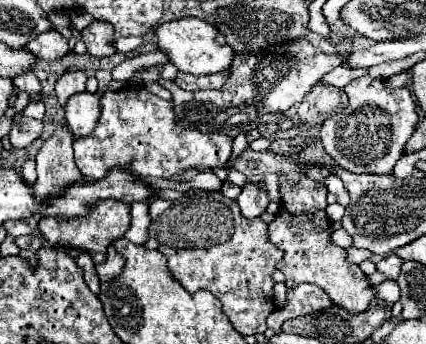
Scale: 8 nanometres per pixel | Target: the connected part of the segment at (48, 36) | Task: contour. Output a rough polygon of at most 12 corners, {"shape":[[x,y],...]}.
{"shape":[[49,30],[27,44],[37,58],[57,60],[69,52],[67,38]]}

